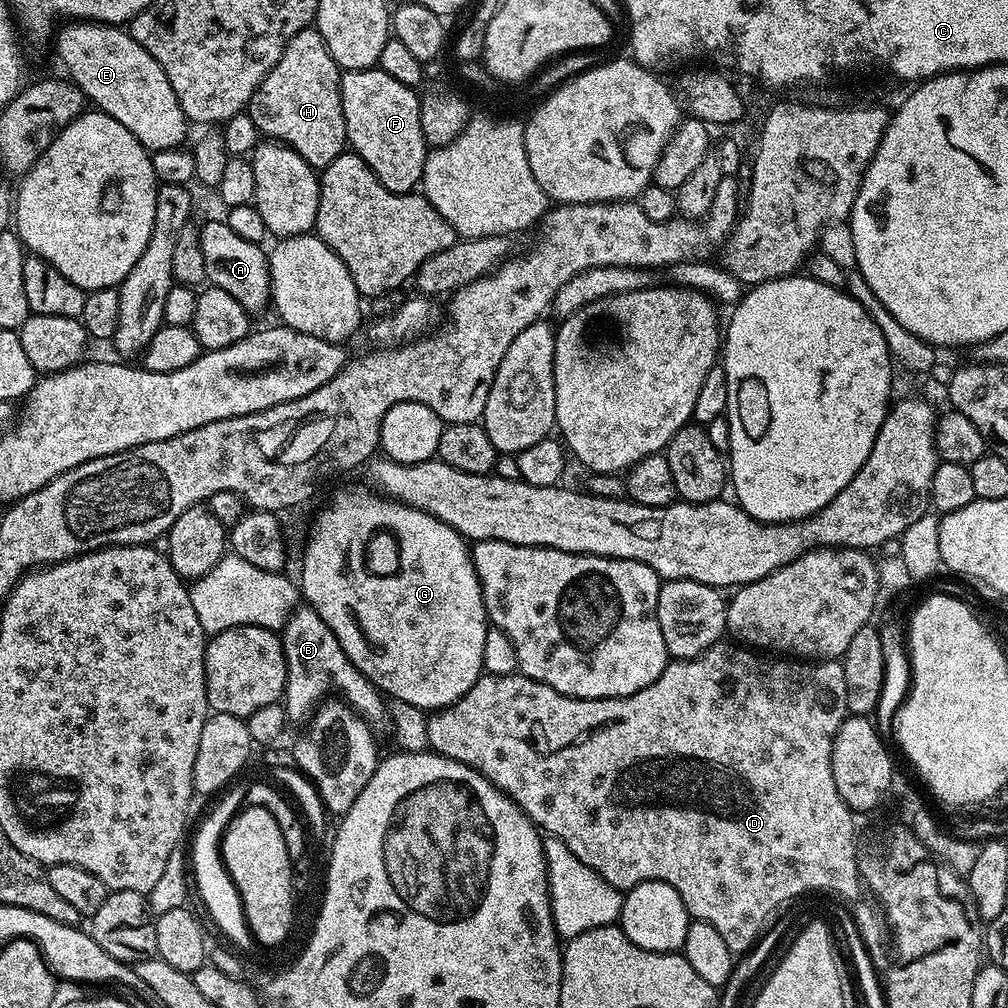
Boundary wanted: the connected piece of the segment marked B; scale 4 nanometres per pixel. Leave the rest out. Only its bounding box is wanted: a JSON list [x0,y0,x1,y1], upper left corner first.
[279,606,389,726]

